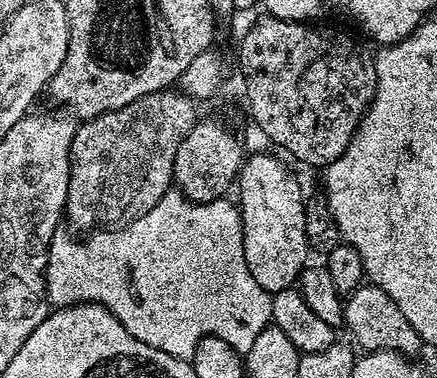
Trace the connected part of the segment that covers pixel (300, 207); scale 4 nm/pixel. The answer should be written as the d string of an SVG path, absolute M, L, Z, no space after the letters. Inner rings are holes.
M247 155L238 173L237 192L242 213L244 262L248 262L252 278L271 294L295 287L298 275L308 263L306 255L312 252L305 233L306 200L297 178L274 156Z

